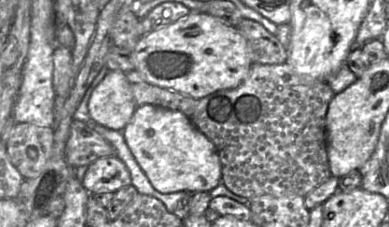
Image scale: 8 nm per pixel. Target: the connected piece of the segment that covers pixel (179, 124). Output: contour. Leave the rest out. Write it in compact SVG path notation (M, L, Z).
M150 104L140 105L122 132L136 162L158 192L210 192L221 183L221 163L215 145L193 126L184 113Z

